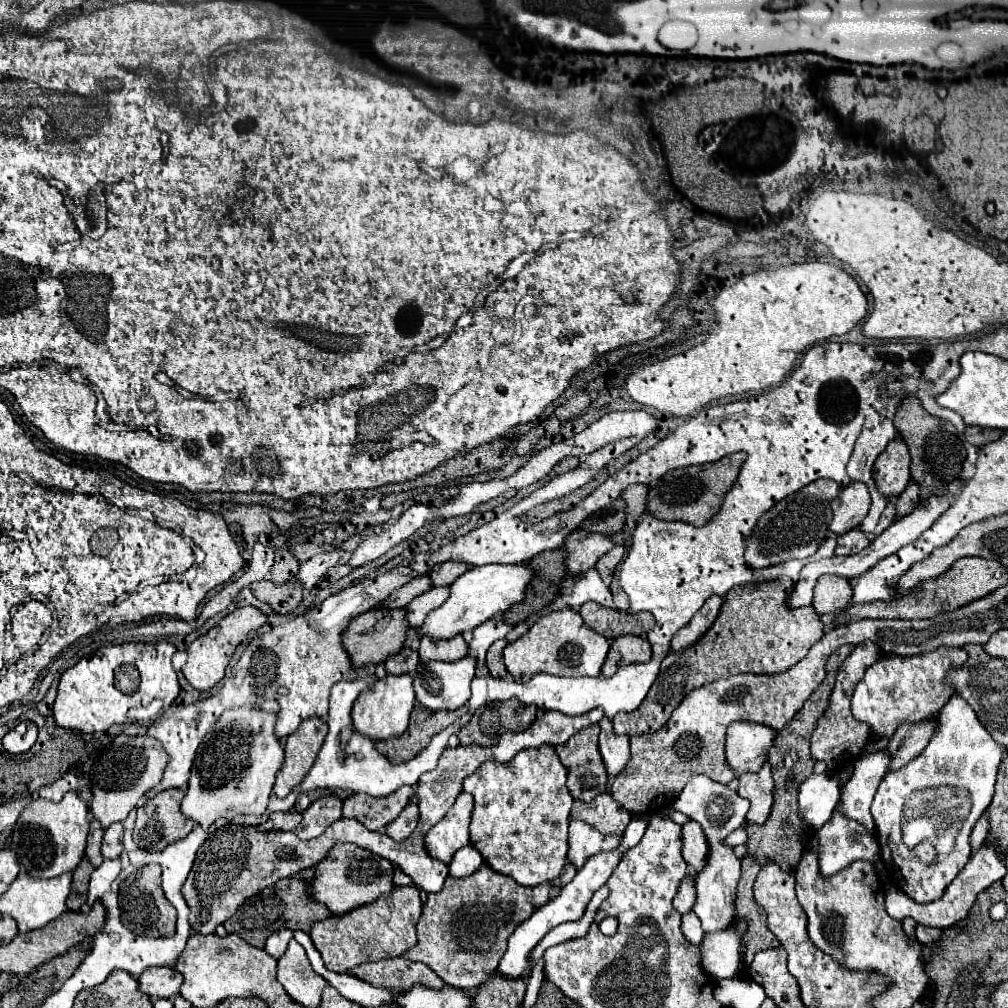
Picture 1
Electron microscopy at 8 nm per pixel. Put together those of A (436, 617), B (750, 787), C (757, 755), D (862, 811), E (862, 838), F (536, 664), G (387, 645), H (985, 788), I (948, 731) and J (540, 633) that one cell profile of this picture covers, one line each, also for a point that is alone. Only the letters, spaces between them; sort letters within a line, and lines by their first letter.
A
B
C
D
E
F J
G
H I

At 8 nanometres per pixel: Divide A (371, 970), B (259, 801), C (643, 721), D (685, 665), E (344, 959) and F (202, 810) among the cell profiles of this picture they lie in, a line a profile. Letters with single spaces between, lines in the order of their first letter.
A
B F
C D
E

